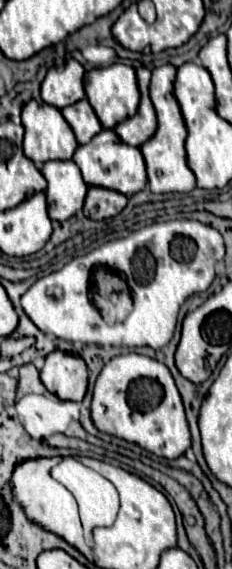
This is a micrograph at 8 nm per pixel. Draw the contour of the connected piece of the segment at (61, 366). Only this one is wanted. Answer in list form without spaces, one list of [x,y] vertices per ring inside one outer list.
[[[52,351],[40,369],[44,387],[64,401],[82,401],[88,383],[86,363],[80,355]]]

